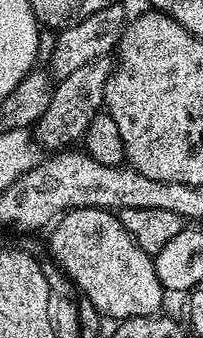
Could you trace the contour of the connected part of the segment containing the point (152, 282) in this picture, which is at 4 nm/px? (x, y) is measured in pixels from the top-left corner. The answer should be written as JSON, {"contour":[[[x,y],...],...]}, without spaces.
{"contour":[[[106,208],[71,209],[61,215],[60,221],[49,231],[50,250],[53,261],[73,280],[79,291],[99,310],[113,320],[128,318],[149,318],[157,315],[162,306],[164,291],[156,276],[154,259],[145,254],[134,242],[133,236],[124,228],[117,213]]]}

